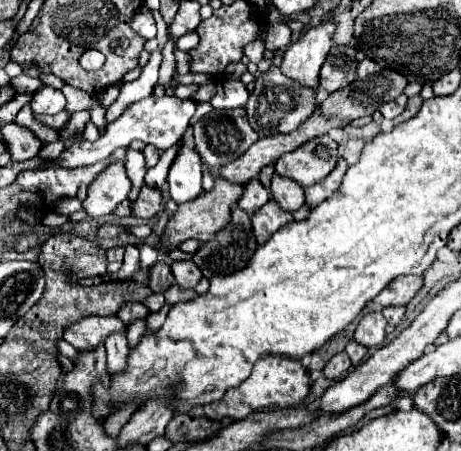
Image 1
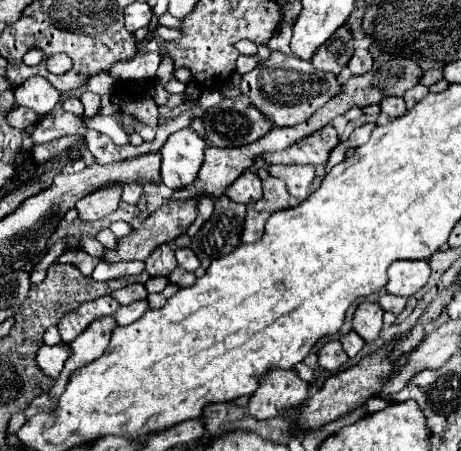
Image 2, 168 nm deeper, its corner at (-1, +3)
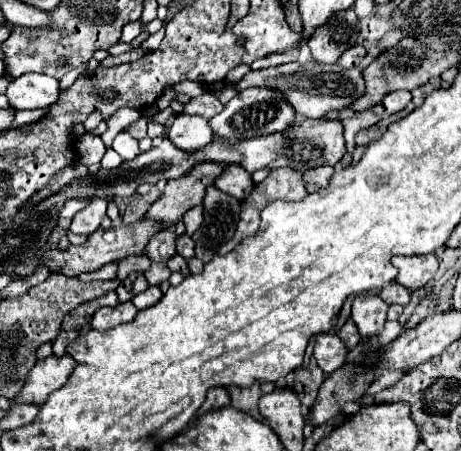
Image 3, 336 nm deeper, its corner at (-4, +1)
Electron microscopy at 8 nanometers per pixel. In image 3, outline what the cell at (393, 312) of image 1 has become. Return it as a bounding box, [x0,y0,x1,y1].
[380,282,410,306]

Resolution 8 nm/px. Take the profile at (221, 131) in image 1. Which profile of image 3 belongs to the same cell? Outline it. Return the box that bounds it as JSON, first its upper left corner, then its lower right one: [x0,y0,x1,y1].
[210,88,294,142]

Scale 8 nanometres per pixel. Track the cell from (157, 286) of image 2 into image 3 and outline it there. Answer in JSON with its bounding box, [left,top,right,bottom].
[144,264,172,286]

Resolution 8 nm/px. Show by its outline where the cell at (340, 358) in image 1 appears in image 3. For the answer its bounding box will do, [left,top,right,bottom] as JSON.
[314,334,348,374]

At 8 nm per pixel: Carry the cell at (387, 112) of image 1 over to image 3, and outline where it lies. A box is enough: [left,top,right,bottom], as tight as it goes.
[382,90,412,114]

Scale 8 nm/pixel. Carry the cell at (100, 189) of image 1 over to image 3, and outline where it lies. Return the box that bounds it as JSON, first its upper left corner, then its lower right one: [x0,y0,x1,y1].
[70,198,108,236]

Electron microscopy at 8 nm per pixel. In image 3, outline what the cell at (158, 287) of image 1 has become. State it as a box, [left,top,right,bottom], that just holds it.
[144,230,176,264]

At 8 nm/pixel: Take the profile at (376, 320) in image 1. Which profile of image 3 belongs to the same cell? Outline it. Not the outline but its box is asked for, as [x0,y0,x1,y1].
[352,294,386,338]

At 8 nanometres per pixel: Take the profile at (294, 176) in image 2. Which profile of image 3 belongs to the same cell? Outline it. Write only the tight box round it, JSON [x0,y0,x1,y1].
[302,166,334,192]

